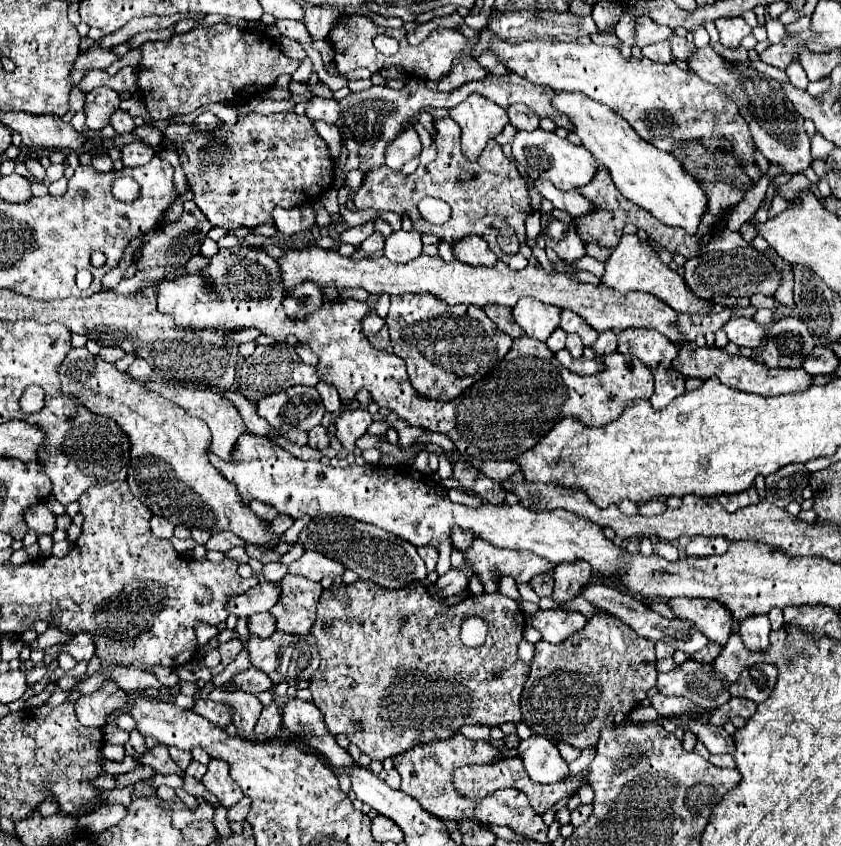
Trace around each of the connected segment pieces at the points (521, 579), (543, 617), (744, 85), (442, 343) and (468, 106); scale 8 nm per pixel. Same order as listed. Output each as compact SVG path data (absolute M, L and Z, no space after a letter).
M475 539L471 549L465 551L465 557L473 563L475 573L481 577L485 591L495 591L499 577L509 575L517 583L527 583L535 575L545 573L553 565L541 559L539 555L533 555L529 551L511 551L493 547L491 543L485 543L483 539Z
M539 609L533 617L527 619L527 625L535 627L545 641L549 643L561 643L575 631L585 627L585 617L581 613L569 613L561 609Z
M711 45L697 49L687 63L703 81L719 87L721 91L725 91L725 95L729 95L729 99L733 99L733 103L737 103L737 109L749 123L755 145L769 163L779 163L783 167L783 173L791 175L811 165L811 151L809 151L811 141L805 135L803 119L795 111L793 103L789 103L789 99L785 97L779 81L759 73L749 63L725 61L721 55L713 51Z
M409 293L409 295L391 297L391 309L385 321L389 327L393 353L407 363L411 385L423 397L435 399L435 401L453 401L457 395L461 395L461 391L477 383L477 379L483 379L505 357L513 341L509 335L493 327L493 321L485 315L481 307L473 307L473 305L449 307L447 303L441 303L441 299L433 299L433 295Z
M477 93L469 95L461 105L451 109L449 115L459 123L463 131L461 147L469 159L477 159L485 143L501 133L509 123L507 111L503 107L497 107L493 101Z

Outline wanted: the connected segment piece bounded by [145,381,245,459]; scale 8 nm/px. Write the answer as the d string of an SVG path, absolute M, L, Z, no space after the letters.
M147 381L145 387L149 391L159 393L162 397L167 397L175 405L179 405L189 417L203 419L209 425L209 431L211 431L211 451L215 455L219 455L221 459L231 459L231 449L233 449L233 445L237 441L237 435L241 435L245 431L245 427L243 427L243 421L241 421L237 409L233 407L233 403L229 399L225 399L219 391L211 391L211 389L187 389L187 387L159 383L159 381Z

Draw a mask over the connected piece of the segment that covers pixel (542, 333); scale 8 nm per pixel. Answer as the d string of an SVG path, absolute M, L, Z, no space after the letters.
M521 297L513 307L515 323L525 331L525 335L537 341L545 341L555 331L555 327L559 325L559 315L559 307L545 305L531 297Z

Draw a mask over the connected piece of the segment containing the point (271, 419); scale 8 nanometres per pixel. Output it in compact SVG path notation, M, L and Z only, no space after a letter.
M295 385L281 393L259 399L257 415L263 417L269 425L279 427L283 431L289 429L309 431L311 427L321 423L325 407L315 387Z

